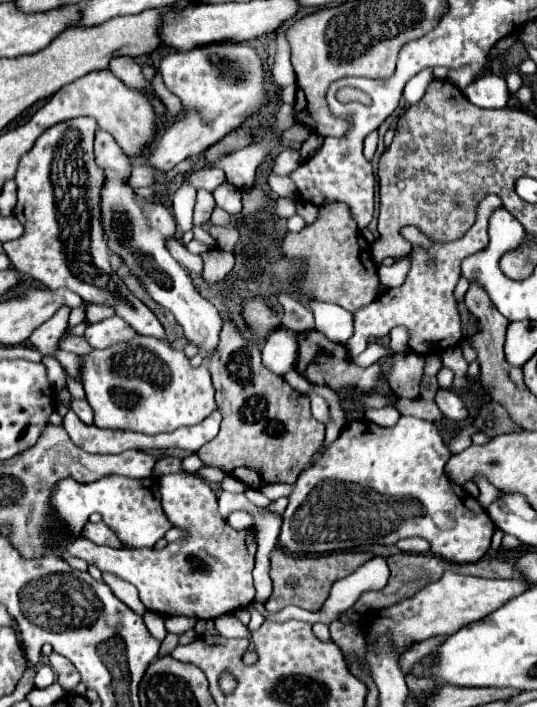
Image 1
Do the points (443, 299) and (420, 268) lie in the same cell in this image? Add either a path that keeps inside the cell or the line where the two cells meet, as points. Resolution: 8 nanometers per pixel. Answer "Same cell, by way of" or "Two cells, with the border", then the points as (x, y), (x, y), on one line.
Same cell, by way of (426, 294), (414, 276)

